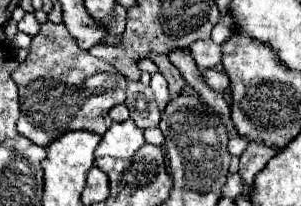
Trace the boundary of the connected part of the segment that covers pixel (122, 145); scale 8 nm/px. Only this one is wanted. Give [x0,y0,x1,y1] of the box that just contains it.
[96,118,144,158]

